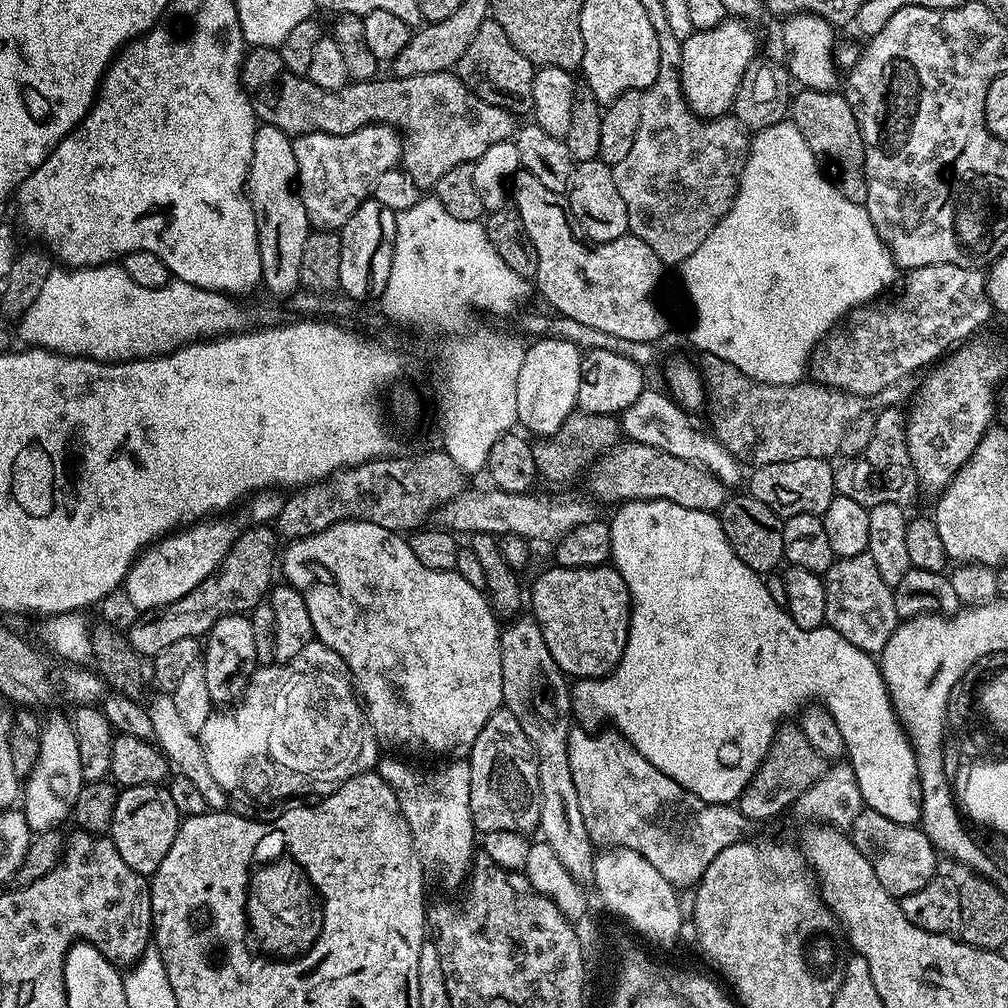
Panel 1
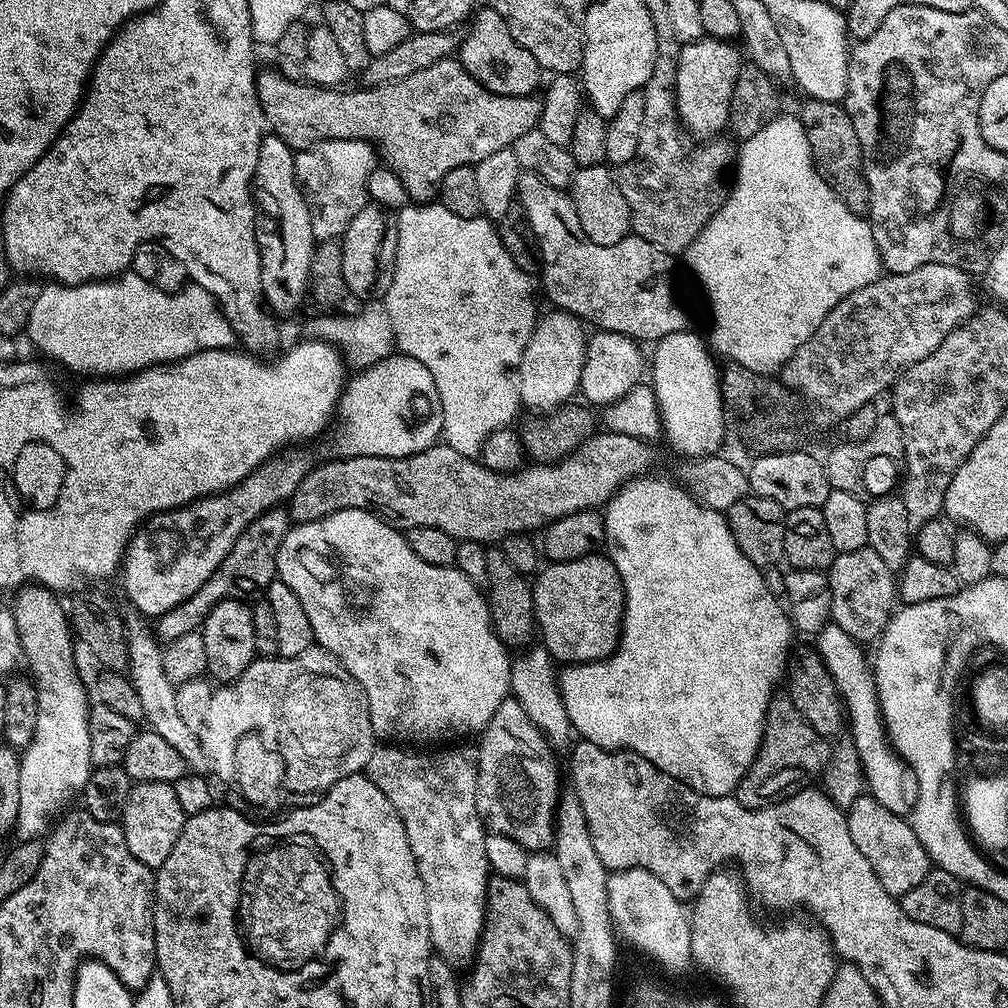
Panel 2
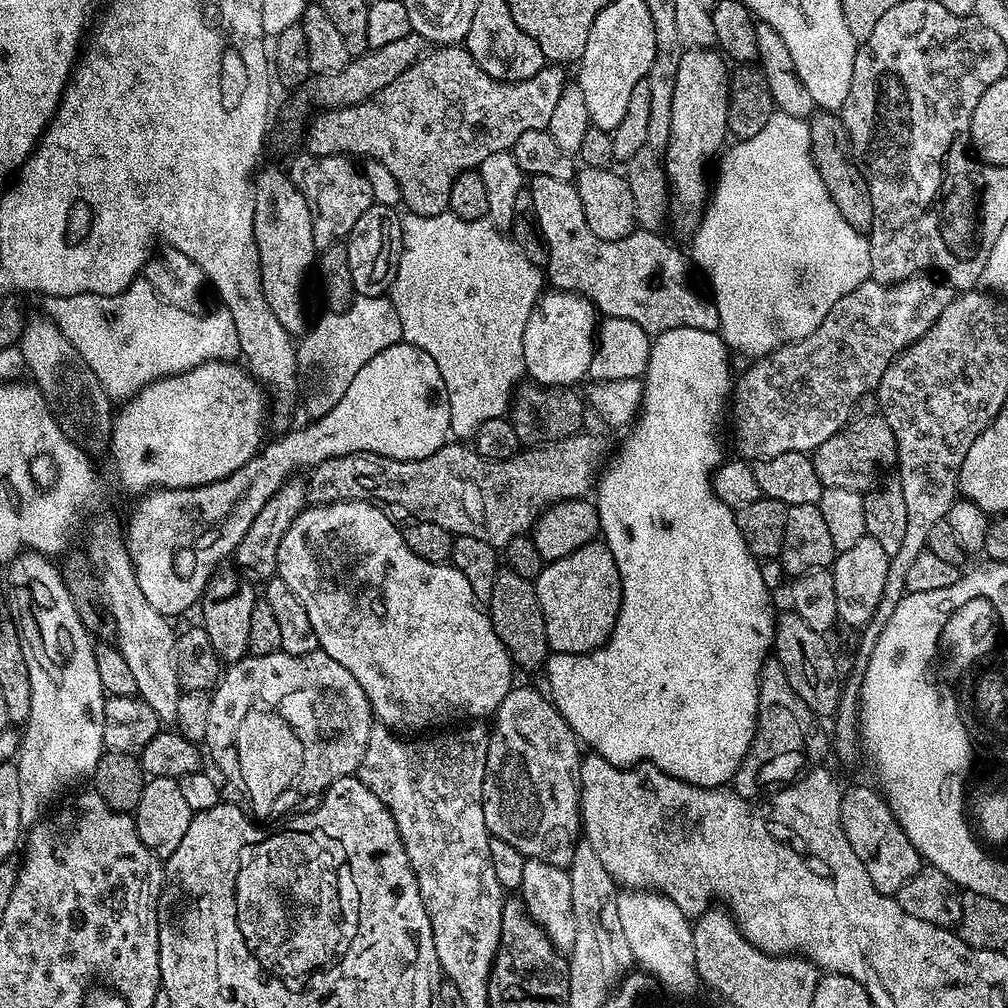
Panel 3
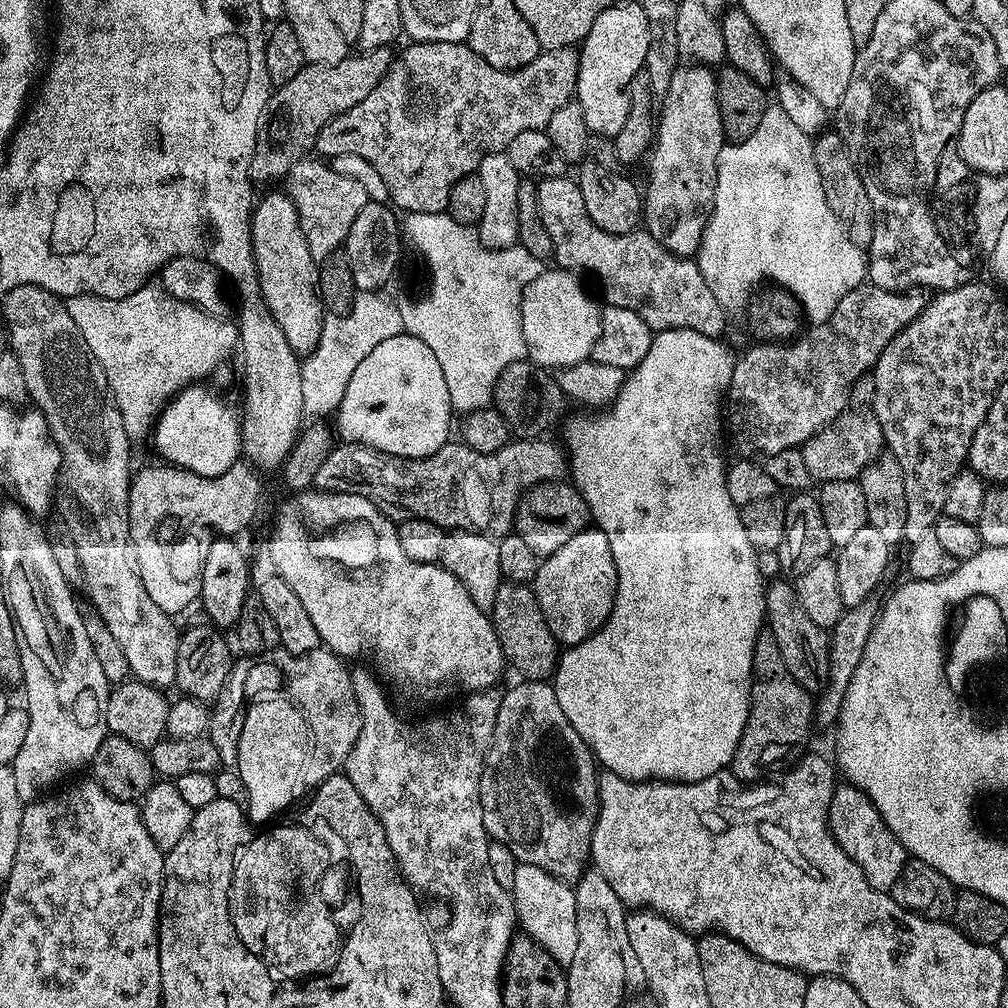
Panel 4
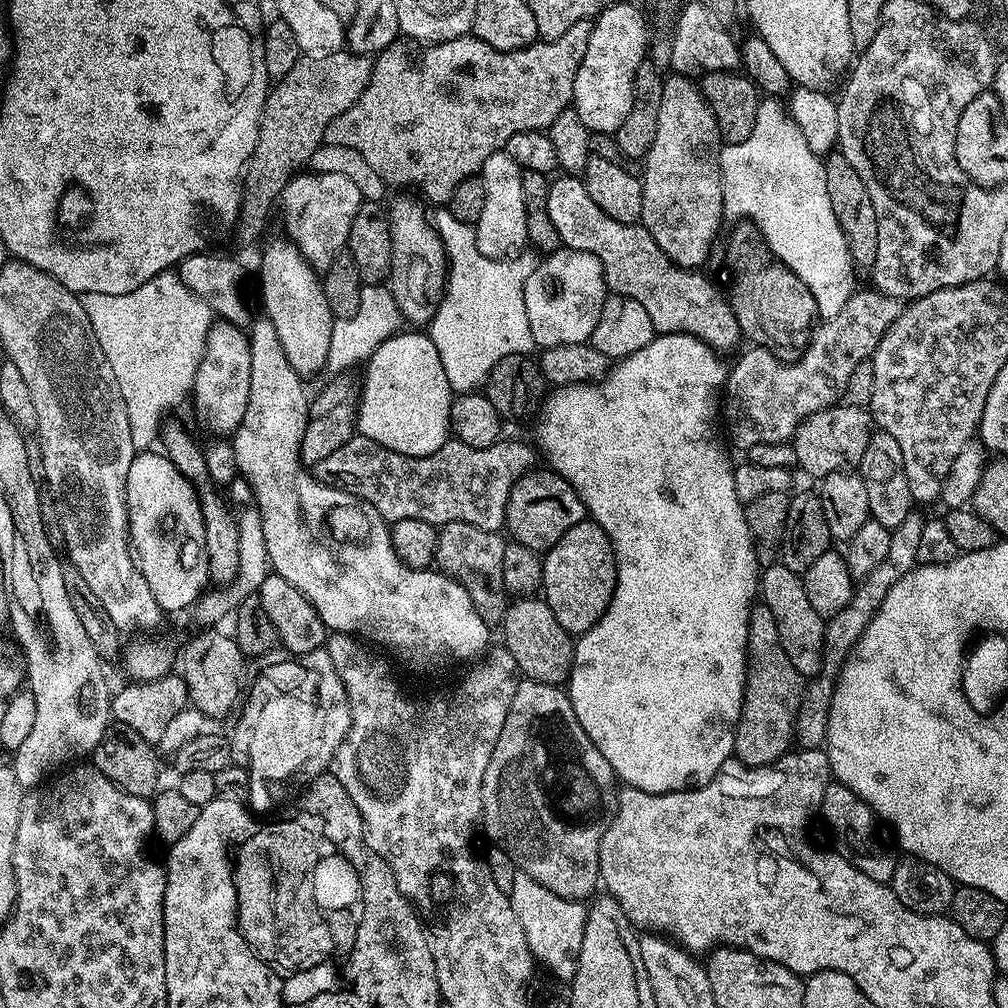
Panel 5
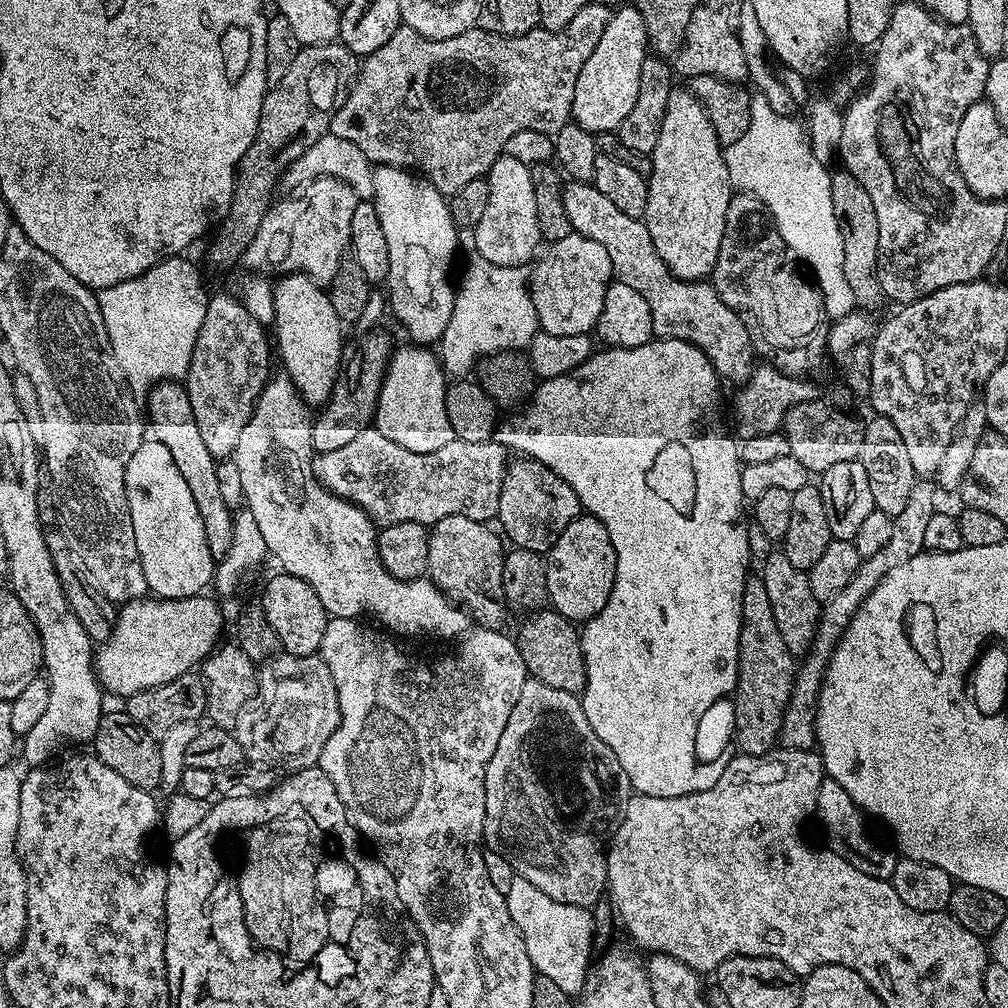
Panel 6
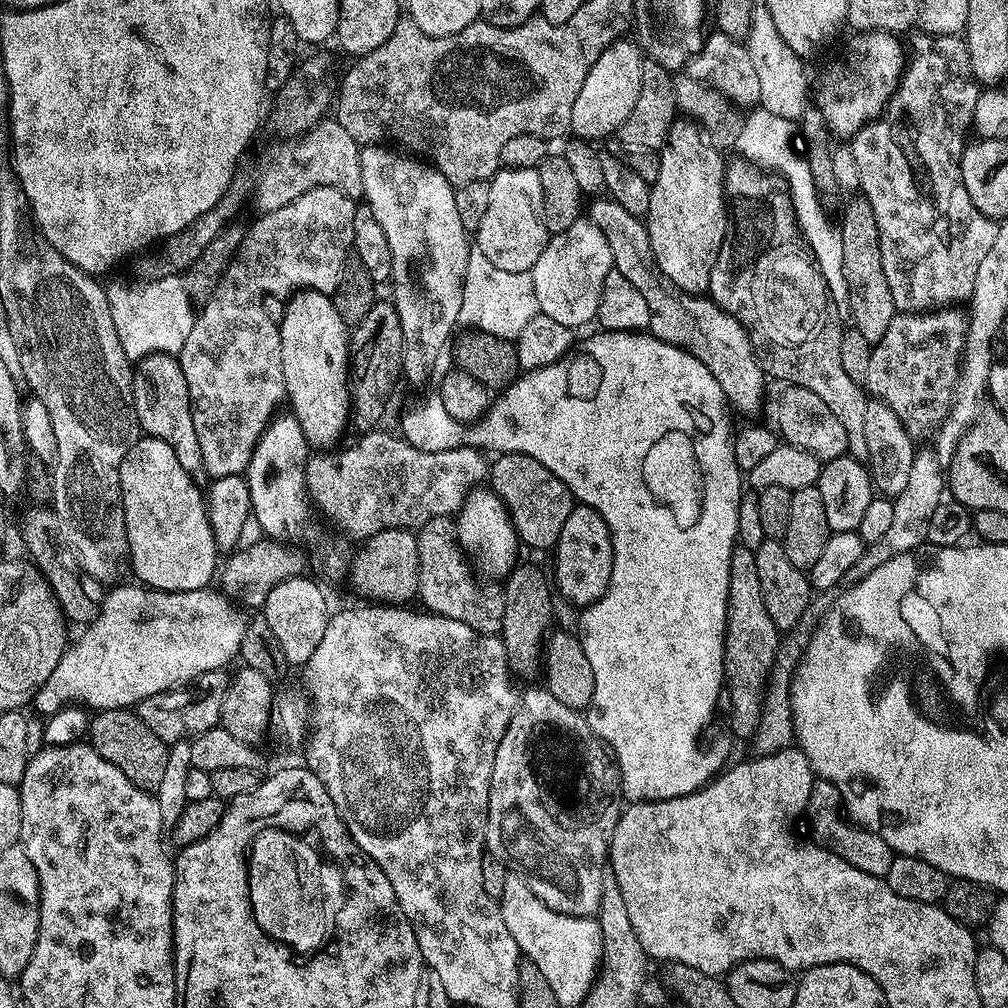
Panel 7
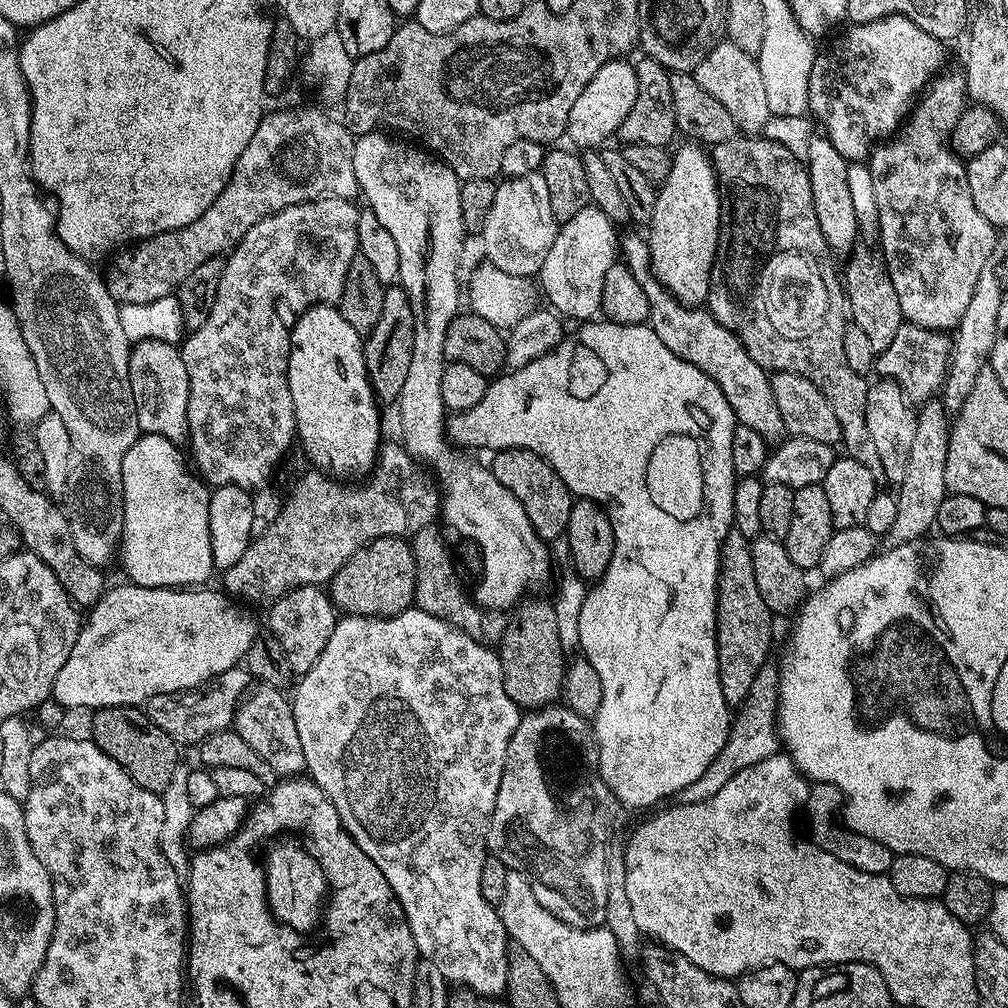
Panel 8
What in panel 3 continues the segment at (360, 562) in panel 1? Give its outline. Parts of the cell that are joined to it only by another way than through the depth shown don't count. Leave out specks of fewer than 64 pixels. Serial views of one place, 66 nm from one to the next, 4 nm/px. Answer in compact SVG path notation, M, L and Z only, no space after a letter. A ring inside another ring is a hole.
M340 500L337 504L317 504L305 507L304 511L290 522L290 530L282 538L282 546L278 546L278 562L276 563L278 578L294 590L294 598L302 602L306 615L310 617L310 626L314 626L314 634L318 634L319 651L324 652L338 666L346 666L358 686L366 694L372 707L373 717L383 727L392 729L397 734L424 734L431 724L444 724L455 716L472 716L468 718L491 717L496 707L506 698L508 691L514 687L512 672L514 665L508 656L507 648L499 641L491 626L491 618L487 611L478 603L474 590L470 590L470 582L466 582L466 574L462 574L451 563L435 564L426 562L426 558L418 558L410 546L406 546L404 533L398 527L397 521L374 504L365 500Z

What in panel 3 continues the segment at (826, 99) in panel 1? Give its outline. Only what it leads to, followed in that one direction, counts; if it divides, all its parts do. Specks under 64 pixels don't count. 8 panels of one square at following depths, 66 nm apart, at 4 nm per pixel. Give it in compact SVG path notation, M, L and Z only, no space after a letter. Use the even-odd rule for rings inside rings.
M816 110L810 116L808 133L810 134L812 160L816 164L818 174L822 178L830 198L834 198L834 206L838 206L842 218L846 218L846 222L850 222L850 226L861 230L871 229L874 206L870 202L870 190L866 186L866 178L862 174L862 170L852 159L852 143L846 134L843 120L837 113Z

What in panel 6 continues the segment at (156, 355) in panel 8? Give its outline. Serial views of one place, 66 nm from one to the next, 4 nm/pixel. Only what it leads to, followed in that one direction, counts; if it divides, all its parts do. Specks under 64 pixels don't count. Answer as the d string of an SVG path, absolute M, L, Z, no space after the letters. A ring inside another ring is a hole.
M161 382L146 393L146 400L148 400L146 424L150 429L151 439L162 442L162 446L170 450L174 466L178 466L186 486L190 486L190 494L194 494L198 514L202 514L202 526L206 530L206 546L210 546L210 554L213 558L227 557L234 548L232 544L234 514L228 510L230 502L222 498L222 488L218 486L216 469L218 460L210 454L201 432L198 431L198 422L194 422L194 409L190 407L187 391L179 383Z

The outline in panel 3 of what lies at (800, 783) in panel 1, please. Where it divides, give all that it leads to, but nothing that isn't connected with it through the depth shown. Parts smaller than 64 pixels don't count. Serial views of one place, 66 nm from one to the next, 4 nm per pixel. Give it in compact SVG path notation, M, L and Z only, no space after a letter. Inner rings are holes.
M775 658L765 660L758 686L756 736L735 774L734 791L744 800L756 802L817 767L823 761L820 759L830 752L829 733L825 729L823 732L820 724L810 706L806 706L806 702L794 694L794 686L790 686L786 679L786 670L782 670Z

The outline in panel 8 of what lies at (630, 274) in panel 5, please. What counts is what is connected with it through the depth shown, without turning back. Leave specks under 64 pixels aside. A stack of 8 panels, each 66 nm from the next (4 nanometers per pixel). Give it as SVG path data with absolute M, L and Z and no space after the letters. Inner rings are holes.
M636 232L629 236L621 235L618 240L618 252L622 263L638 278L638 284L646 293L648 303L647 323L662 338L662 343L682 358L682 362L690 362L690 366L698 366L702 374L706 374L726 394L726 402L730 402L732 412L739 423L750 426L750 430L760 434L764 440L776 442L785 435L782 414L778 414L778 402L774 402L774 390L769 373L742 346L740 339L726 326L722 326L712 317L712 313L704 306L693 306L678 302L670 290L658 282L652 272L652 259L647 239Z

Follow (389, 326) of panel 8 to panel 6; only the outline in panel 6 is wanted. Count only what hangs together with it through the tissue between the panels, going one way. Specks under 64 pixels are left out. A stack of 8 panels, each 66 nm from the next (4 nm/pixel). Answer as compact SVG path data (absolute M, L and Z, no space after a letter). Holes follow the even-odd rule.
M380 330L364 332L366 334L360 340L360 349L349 360L347 357L346 366L340 369L336 384L332 387L332 397L317 411L320 413L315 413L312 421L313 453L338 450L358 438L358 434L362 434L362 430L366 430L373 423L384 372L388 369L388 357L394 351L391 338L378 331Z

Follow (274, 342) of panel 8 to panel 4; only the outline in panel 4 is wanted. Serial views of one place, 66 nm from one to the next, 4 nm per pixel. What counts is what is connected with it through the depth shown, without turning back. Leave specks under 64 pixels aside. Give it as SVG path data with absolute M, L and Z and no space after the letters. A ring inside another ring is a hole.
M305 158L295 164L286 177L286 191L298 210L300 225L306 234L306 242L310 246L312 256L319 262L325 260L330 254L343 249L344 239L350 234L350 225L354 223L354 218L358 218L358 210L362 210L362 206L368 204L369 198L366 190L362 190L362 186L357 180L348 178L346 174L338 174L338 170L334 170L331 163L325 162L323 159L312 159Z

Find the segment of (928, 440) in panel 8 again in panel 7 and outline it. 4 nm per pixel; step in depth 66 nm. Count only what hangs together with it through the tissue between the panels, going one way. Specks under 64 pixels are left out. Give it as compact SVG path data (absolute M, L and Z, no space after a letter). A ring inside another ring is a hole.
M917 451L914 458L914 466L910 466L910 475L906 481L906 490L892 500L894 506L894 522L888 527L886 535L878 538L878 542L865 547L862 558L850 566L847 574L849 581L861 580L870 570L878 570L882 562L890 562L890 558L898 558L898 554L913 552L927 541L928 527L930 526L930 514L938 510L938 506L946 496L946 469L936 459L935 451Z

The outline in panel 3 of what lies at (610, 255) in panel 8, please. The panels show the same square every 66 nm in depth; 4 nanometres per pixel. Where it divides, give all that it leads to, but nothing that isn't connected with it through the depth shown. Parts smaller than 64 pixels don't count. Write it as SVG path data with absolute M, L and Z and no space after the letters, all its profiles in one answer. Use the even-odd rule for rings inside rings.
M548 290L541 295L526 318L526 334L522 334L524 347L524 370L535 383L541 386L572 386L575 380L588 376L592 352L598 339L598 313L589 300L574 292Z

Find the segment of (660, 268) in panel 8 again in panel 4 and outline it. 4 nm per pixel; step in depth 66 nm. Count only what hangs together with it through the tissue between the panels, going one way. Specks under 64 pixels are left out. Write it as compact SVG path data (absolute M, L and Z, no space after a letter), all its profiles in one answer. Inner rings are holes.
M681 62L670 78L670 86L662 94L662 107L658 112L656 139L650 152L648 168L648 192L642 198L642 220L647 232L666 250L676 256L695 257L700 248L706 222L714 206L714 186L716 185L716 163L722 146L726 143L722 114L718 106L718 86L716 72L707 64Z

